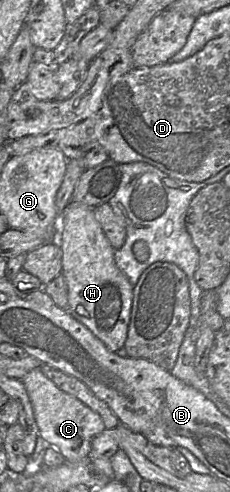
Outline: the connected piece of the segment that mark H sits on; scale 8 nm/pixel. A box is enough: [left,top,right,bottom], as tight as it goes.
[58,201,134,352]

